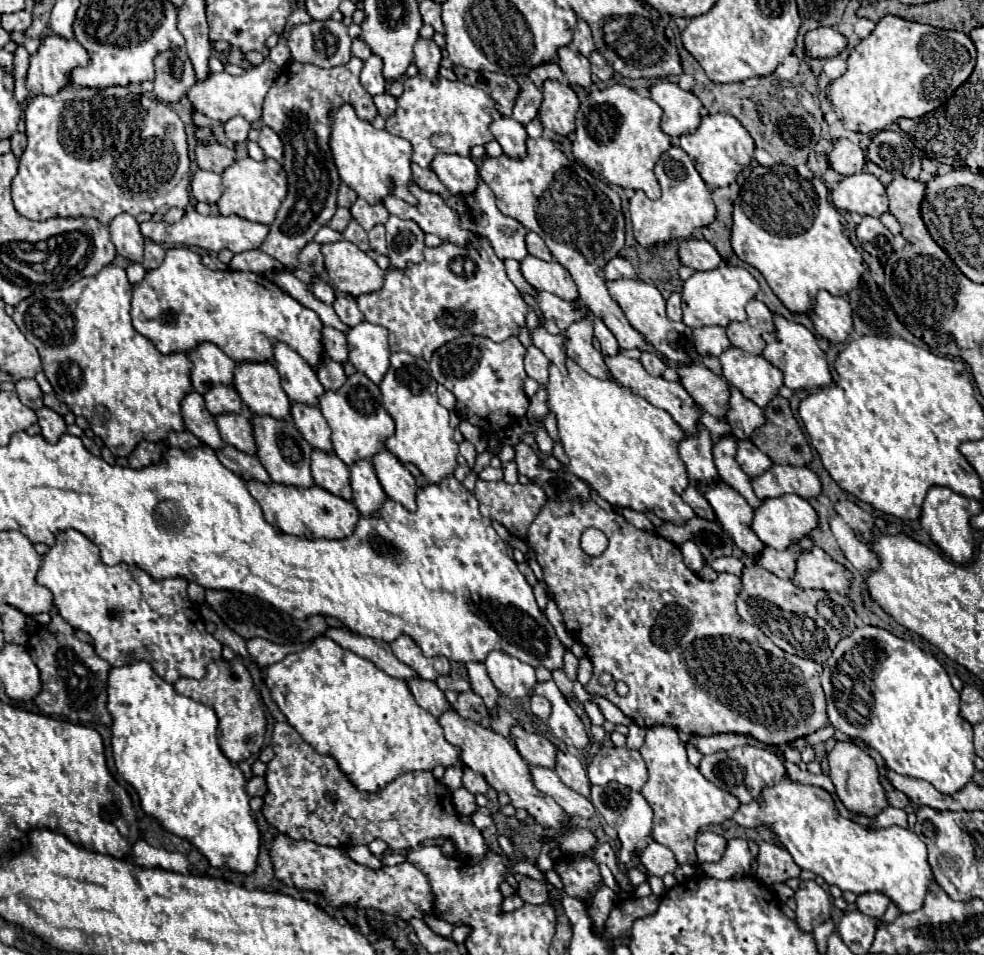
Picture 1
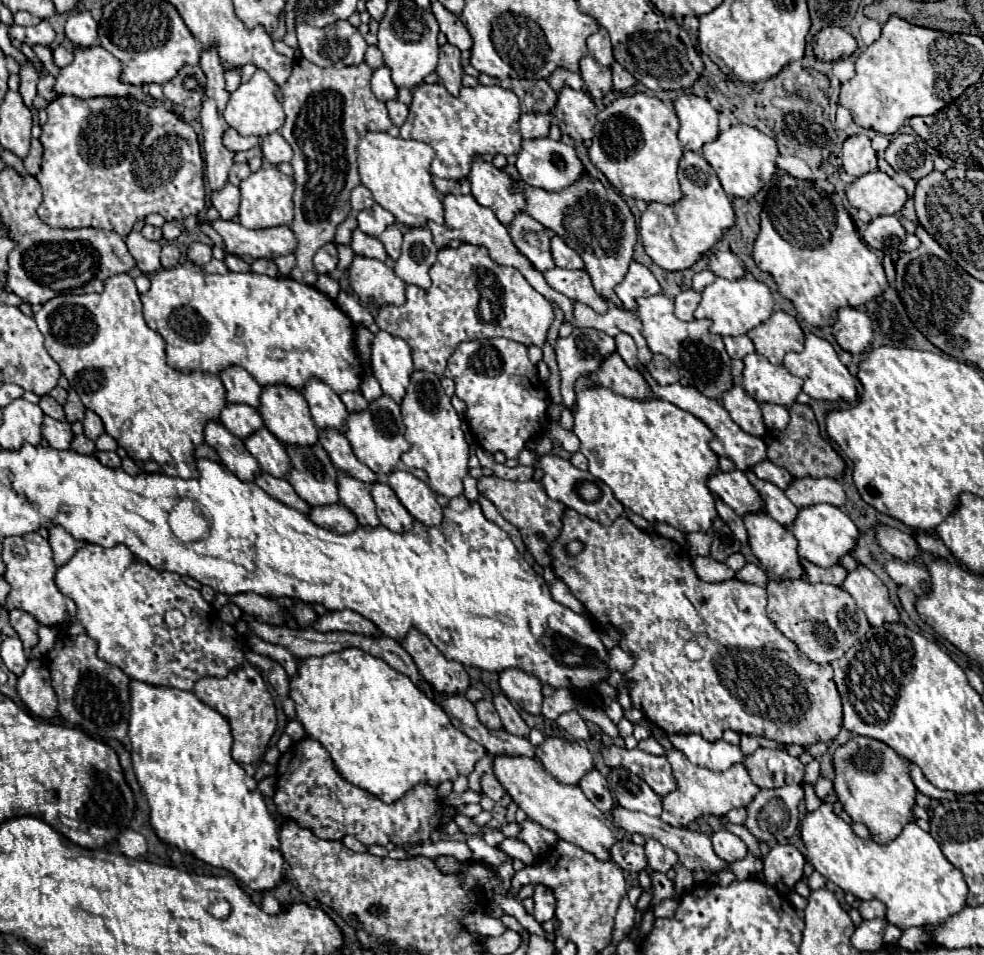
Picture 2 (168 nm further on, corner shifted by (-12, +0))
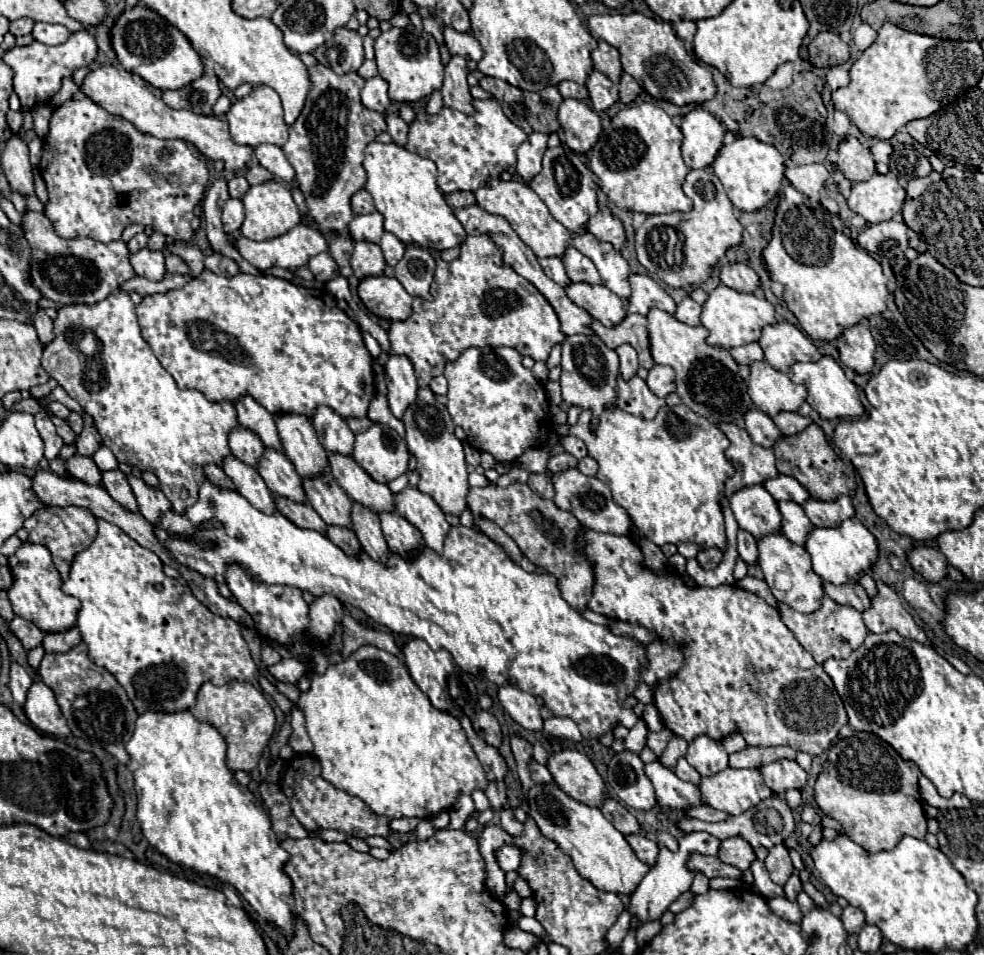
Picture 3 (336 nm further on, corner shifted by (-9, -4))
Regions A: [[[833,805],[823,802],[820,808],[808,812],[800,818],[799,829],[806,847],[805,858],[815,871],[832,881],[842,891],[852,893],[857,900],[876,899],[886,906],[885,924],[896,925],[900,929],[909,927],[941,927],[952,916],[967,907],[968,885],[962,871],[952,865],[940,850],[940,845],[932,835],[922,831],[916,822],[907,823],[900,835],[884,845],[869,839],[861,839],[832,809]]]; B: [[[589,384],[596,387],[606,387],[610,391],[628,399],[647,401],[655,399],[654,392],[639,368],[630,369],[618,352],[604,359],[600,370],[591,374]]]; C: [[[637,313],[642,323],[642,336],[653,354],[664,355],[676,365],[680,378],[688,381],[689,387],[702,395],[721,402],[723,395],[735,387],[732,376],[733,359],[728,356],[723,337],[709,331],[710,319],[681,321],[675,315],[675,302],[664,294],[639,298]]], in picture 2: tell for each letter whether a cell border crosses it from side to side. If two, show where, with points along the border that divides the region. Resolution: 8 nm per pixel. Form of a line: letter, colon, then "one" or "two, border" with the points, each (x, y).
A: one
B: one
C: one

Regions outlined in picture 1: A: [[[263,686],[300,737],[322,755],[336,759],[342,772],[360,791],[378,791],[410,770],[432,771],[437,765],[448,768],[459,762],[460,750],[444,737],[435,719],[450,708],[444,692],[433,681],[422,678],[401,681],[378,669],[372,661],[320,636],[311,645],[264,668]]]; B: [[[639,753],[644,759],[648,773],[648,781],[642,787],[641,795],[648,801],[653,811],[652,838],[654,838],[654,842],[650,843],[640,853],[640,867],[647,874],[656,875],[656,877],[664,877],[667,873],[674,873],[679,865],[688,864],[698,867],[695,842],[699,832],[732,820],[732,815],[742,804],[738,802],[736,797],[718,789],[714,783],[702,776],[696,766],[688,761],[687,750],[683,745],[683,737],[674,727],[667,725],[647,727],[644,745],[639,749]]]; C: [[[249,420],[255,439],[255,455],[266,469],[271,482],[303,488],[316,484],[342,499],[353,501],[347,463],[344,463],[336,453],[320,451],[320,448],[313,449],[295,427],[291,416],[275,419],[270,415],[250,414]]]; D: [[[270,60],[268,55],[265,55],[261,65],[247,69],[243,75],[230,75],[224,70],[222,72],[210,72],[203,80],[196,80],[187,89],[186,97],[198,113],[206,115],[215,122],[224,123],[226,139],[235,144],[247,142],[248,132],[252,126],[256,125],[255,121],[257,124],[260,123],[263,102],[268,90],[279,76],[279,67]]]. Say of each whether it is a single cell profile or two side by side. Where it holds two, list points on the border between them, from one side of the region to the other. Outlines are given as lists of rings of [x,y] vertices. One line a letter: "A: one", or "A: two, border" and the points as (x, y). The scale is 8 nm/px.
A: two, border (407, 682), (406, 684), (412, 697), (434, 716)
B: two, border (654, 842), (660, 842), (665, 845), (679, 864)
C: two, border (313, 449), (310, 453), (309, 467), (311, 477), (315, 483)
D: two, border (224, 123), (229, 118), (240, 115), (253, 125)

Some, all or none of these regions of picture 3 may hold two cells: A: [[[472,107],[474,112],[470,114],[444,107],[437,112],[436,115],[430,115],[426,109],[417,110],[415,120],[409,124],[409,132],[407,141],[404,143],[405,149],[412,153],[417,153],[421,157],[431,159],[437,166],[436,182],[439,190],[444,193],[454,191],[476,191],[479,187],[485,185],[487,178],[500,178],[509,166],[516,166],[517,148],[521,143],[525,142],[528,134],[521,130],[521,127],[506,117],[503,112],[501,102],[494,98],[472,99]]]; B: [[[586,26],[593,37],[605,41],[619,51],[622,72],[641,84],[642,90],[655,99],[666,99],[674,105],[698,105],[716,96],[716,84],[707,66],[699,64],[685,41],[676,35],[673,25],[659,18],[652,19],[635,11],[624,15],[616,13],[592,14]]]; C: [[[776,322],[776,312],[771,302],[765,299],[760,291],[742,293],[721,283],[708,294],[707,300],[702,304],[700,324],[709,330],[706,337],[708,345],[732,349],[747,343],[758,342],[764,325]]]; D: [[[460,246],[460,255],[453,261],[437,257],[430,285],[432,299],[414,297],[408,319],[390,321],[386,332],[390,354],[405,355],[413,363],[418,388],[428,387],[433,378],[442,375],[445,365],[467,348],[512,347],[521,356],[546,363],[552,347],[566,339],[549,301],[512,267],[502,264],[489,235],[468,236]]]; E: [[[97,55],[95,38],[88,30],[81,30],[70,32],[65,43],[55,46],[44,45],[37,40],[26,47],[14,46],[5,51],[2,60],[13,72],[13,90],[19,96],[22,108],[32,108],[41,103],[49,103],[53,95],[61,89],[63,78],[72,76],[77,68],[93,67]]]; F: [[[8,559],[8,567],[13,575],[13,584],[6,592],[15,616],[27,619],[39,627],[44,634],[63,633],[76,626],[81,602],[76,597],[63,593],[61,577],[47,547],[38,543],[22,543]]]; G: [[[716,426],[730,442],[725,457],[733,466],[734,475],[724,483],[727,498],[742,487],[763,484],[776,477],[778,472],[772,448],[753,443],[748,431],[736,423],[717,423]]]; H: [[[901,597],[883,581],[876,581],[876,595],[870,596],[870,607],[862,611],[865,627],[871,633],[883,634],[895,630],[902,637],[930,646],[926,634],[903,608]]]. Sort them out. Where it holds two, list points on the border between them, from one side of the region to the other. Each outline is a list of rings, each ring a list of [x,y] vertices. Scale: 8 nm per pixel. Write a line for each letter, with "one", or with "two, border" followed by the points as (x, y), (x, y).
A: one
B: one
C: one
D: one
E: one
F: one
G: one
H: one

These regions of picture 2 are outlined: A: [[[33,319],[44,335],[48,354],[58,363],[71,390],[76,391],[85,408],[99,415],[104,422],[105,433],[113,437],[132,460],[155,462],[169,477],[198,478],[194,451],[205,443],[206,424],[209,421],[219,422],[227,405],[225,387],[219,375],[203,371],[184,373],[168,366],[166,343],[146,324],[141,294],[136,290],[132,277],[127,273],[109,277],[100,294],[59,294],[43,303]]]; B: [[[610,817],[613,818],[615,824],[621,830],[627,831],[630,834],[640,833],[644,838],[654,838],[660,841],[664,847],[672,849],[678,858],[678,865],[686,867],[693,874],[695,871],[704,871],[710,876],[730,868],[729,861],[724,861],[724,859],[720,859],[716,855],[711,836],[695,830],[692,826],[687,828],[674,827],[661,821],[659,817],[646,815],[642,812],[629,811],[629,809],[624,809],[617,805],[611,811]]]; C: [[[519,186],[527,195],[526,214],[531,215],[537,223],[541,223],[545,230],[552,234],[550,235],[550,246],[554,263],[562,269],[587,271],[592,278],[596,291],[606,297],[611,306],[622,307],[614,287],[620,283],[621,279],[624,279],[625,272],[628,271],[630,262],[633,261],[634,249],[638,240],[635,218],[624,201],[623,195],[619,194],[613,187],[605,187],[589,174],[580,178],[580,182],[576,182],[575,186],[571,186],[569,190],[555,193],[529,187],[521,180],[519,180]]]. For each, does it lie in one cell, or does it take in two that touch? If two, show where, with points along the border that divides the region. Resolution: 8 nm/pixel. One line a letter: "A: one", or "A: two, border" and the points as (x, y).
A: one
B: one
C: two, border (552, 234), (557, 234), (578, 253), (585, 269)

